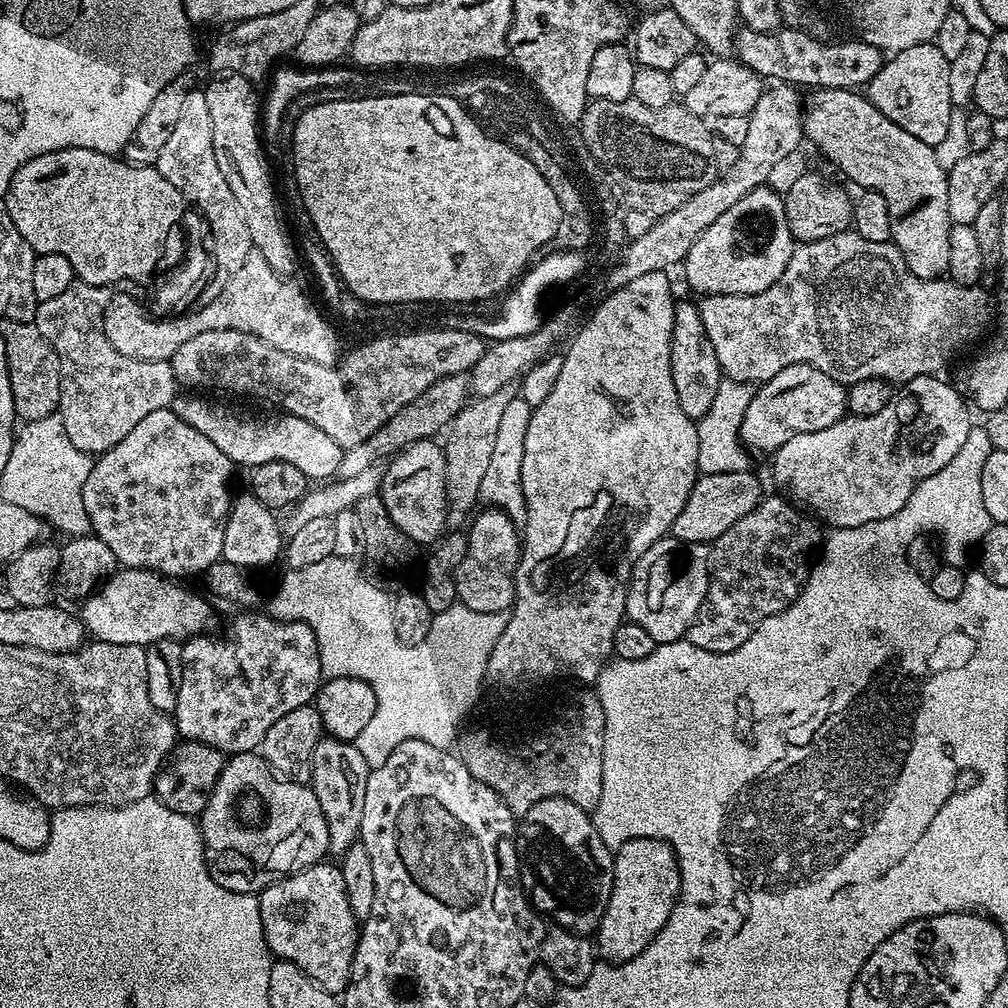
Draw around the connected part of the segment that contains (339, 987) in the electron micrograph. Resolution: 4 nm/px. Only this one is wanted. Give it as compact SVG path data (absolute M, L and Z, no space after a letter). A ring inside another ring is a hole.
M329 862L311 864L309 868L303 868L300 872L294 872L291 876L284 877L283 880L274 881L269 888L264 889L263 892L259 893L260 913L262 914L262 930L264 931L264 937L268 943L268 950L272 953L273 957L294 962L294 966L301 968L312 981L316 984L320 984L322 990L326 990L333 994L343 994L346 990L346 986L350 982L352 959L354 958L354 950L356 949L356 941L358 939L358 922L350 910L350 902L346 902L346 886L342 886L342 874L340 873L339 867L337 867L335 863L328 863Z

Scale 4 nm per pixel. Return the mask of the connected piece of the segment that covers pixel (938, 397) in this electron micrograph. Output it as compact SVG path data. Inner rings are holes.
M939 375L919 376L907 381L901 387L904 389L885 408L869 416L848 414L843 420L834 422L834 426L826 426L826 430L798 434L787 440L771 457L772 476L781 488L777 489L801 509L817 517L824 516L823 523L832 524L828 526L833 529L863 528L870 522L888 518L902 510L920 482L930 478L930 474L938 474L938 470L942 470L942 466L946 466L946 462L962 450L962 442L966 442L974 426L974 420L968 413L969 401L962 395L961 389L951 388L940 379Z

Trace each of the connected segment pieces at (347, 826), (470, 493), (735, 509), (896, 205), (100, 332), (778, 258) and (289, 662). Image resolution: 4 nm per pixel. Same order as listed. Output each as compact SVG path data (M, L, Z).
M322 738L318 746L314 746L310 786L318 798L318 806L322 806L322 818L326 818L329 853L342 854L350 850L350 846L354 846L360 839L362 806L366 806L366 782L369 771L366 758L362 758L355 743Z
M511 383L502 386L502 390L498 390L495 394L469 399L447 429L448 441L443 441L442 447L446 458L446 494L453 525L460 526L460 523L463 525L469 513L477 507L475 504L480 500L482 478L486 474L487 467L490 466L490 457L494 450L502 413L506 410L506 406L510 406L512 400L517 399L517 396L517 385Z
M752 470L722 474L706 472L697 475L694 486L686 498L686 504L674 518L671 535L678 537L682 542L711 545L712 541L726 534L726 530L730 530L730 526L734 526L738 518L750 514L750 510L754 510L754 506L758 506L761 499L760 480Z
M822 88L811 93L812 105L805 107L802 112L804 121L804 134L807 143L812 143L818 151L822 152L826 159L832 164L840 167L840 172L848 180L853 180L857 184L857 189L871 190L882 194L882 198L886 198L886 207L890 210L890 230L892 231L891 243L902 254L902 258L906 262L906 266L918 278L926 278L927 280L939 280L948 271L948 263L950 262L950 230L953 223L948 213L948 174L942 167L938 166L938 158L936 157L936 149L926 142L918 142L918 138L914 138L914 134L906 134L906 130L902 130L902 126L894 126L894 122L890 122L890 118L886 118L886 114L878 111L871 102L868 101L867 95L861 94L859 91L850 88Z
M73 282L63 294L36 305L36 329L58 354L62 378L58 414L64 423L66 438L70 438L78 450L89 454L118 446L146 414L169 407L178 396L169 361L130 358L110 346L104 333L104 311L113 295L113 289L108 286Z
M772 186L756 188L734 202L718 222L702 230L682 261L684 276L704 296L745 296L766 291L786 270L794 241L786 226L784 197Z
M244 610L232 620L232 633L229 636L212 636L213 634L201 634L183 641L182 650L182 686L178 689L178 706L174 713L174 723L176 731L184 740L202 742L206 746L214 746L218 751L225 754L235 754L237 752L256 752L259 749L262 738L266 738L266 730L282 718L282 714L290 714L290 710L298 710L298 706L312 704L316 699L322 683L322 663L319 661L318 639L314 636L314 631L310 626L301 621L280 621L265 615L260 610Z

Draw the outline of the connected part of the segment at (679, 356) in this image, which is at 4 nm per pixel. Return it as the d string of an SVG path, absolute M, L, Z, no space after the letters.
M680 300L675 305L673 318L672 381L682 411L699 422L706 410L710 410L721 379L720 363L714 354L714 346L710 346L710 338L706 338L706 328L702 326L699 307L688 300Z

